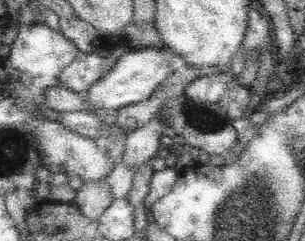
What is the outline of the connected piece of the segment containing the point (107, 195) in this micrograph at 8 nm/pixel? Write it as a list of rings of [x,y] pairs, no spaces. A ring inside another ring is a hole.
[[[102,177],[98,181],[88,181],[82,185],[78,191],[74,205],[82,211],[84,217],[88,219],[100,219],[100,215],[114,203],[112,189],[108,183],[108,177]]]

